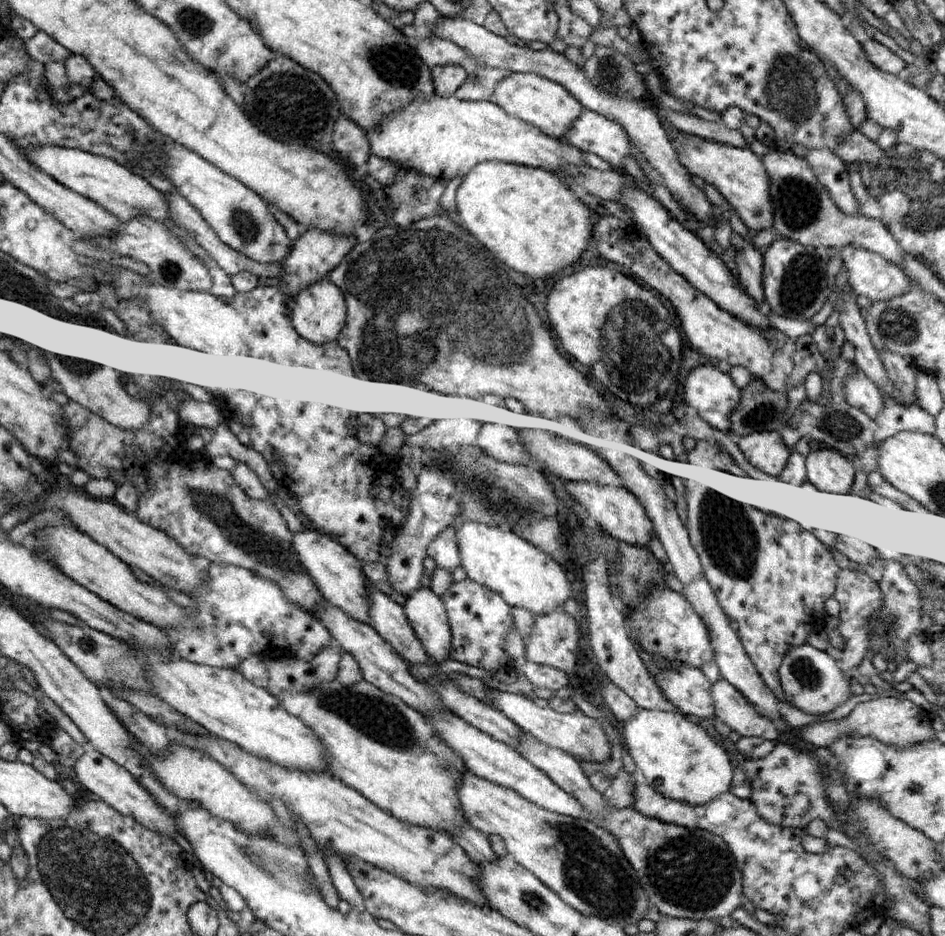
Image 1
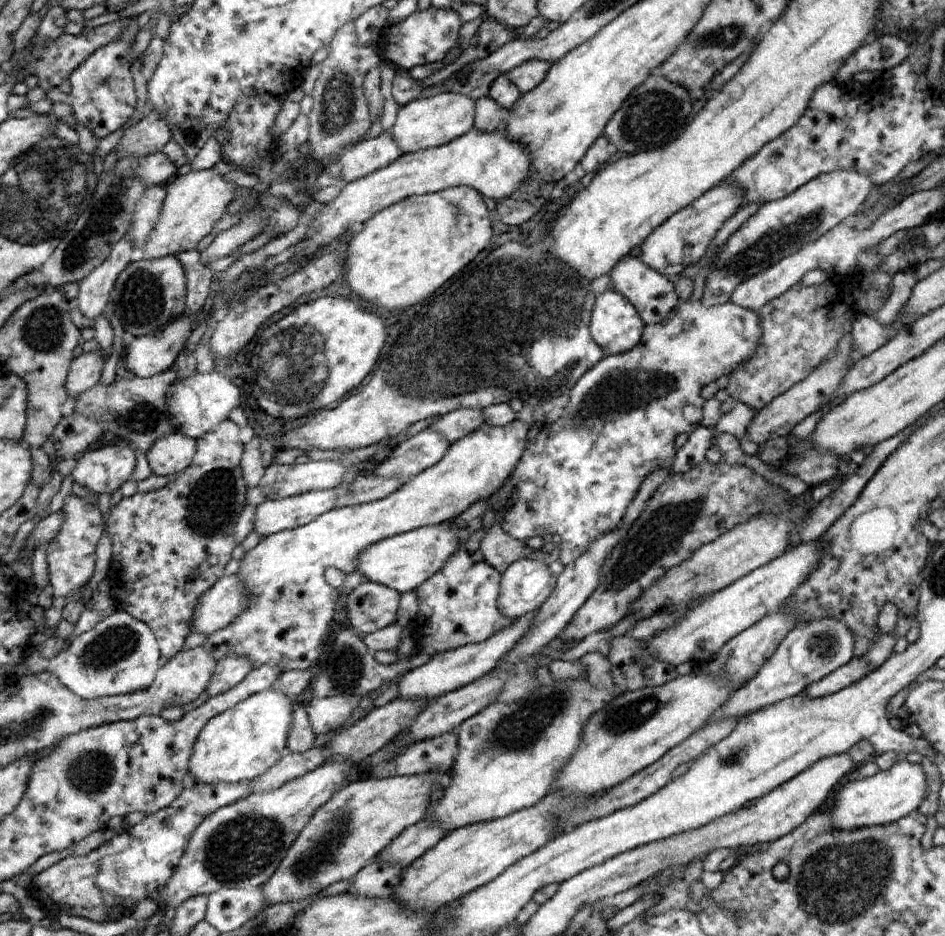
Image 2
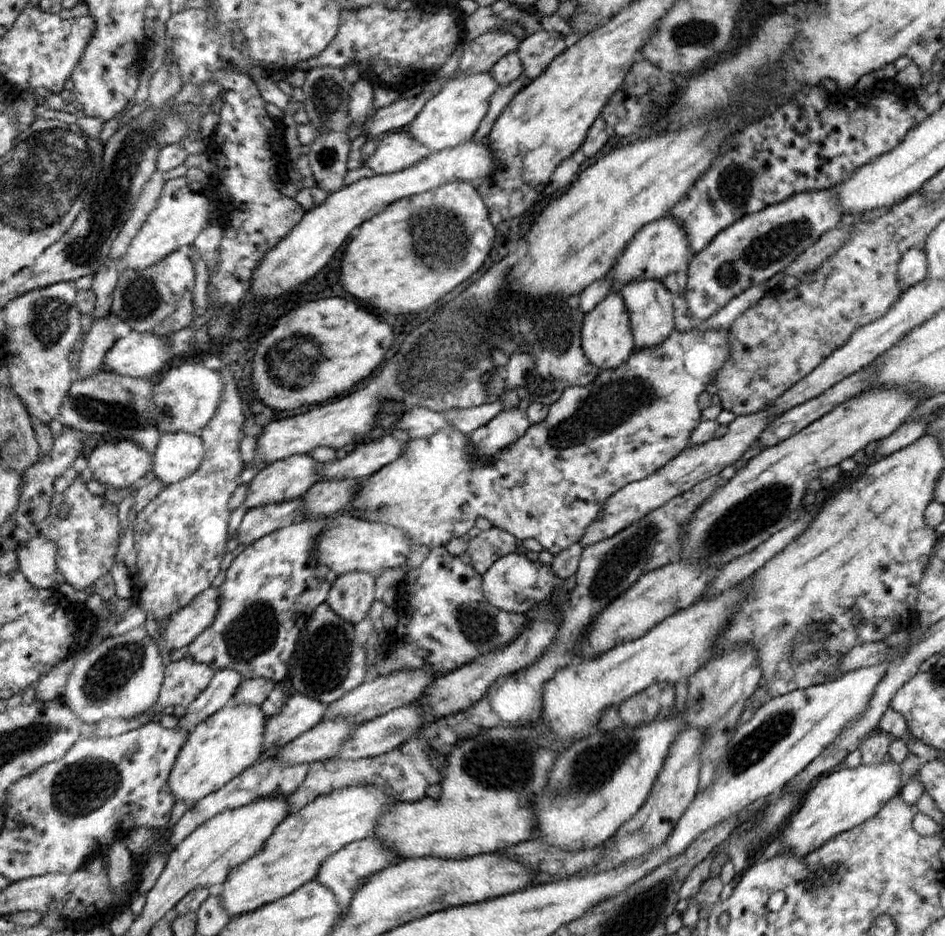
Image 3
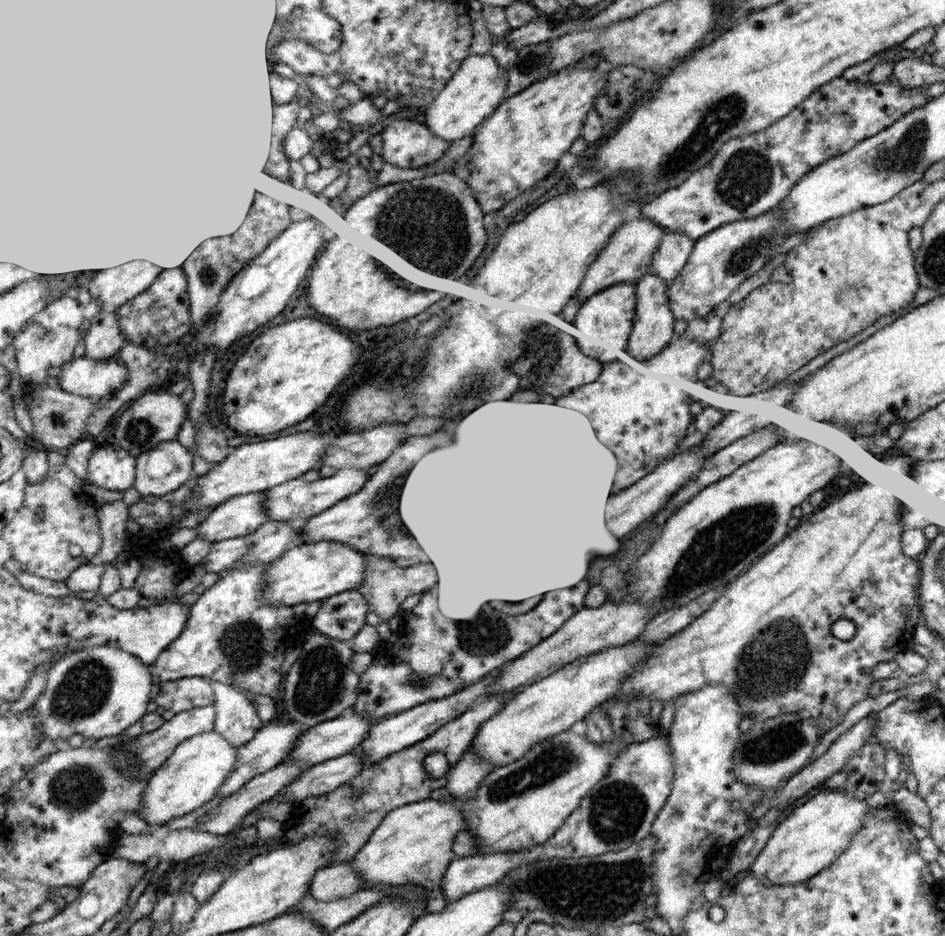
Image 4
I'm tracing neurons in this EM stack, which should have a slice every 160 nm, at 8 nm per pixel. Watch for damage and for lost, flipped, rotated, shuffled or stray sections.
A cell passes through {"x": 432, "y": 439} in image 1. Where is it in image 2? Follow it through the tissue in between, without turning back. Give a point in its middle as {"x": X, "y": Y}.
{"x": 454, "y": 425}

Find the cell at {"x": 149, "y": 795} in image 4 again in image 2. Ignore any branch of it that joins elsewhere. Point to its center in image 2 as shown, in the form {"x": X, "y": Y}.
{"x": 239, "y": 745}

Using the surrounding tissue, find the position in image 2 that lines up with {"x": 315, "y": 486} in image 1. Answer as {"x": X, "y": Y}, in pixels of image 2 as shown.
{"x": 623, "y": 465}

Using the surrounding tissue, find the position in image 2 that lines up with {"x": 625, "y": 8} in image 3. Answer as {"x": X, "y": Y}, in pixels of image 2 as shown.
{"x": 622, "y": 24}

